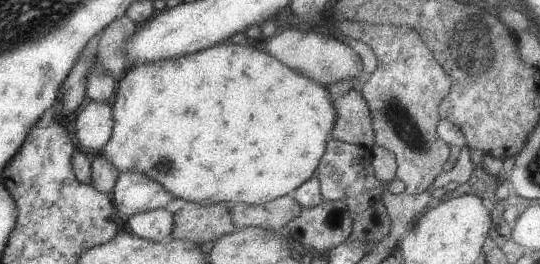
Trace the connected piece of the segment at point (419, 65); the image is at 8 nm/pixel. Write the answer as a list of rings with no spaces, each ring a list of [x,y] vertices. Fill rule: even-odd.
[[[337,21],[335,26],[340,37],[359,40],[373,50],[376,68],[355,88],[370,110],[374,144],[395,155],[394,178],[405,185],[405,193],[418,195],[425,192],[448,164],[450,146],[437,136],[436,124],[440,119],[437,107],[451,87],[450,76],[433,59],[413,28],[353,21]]]

